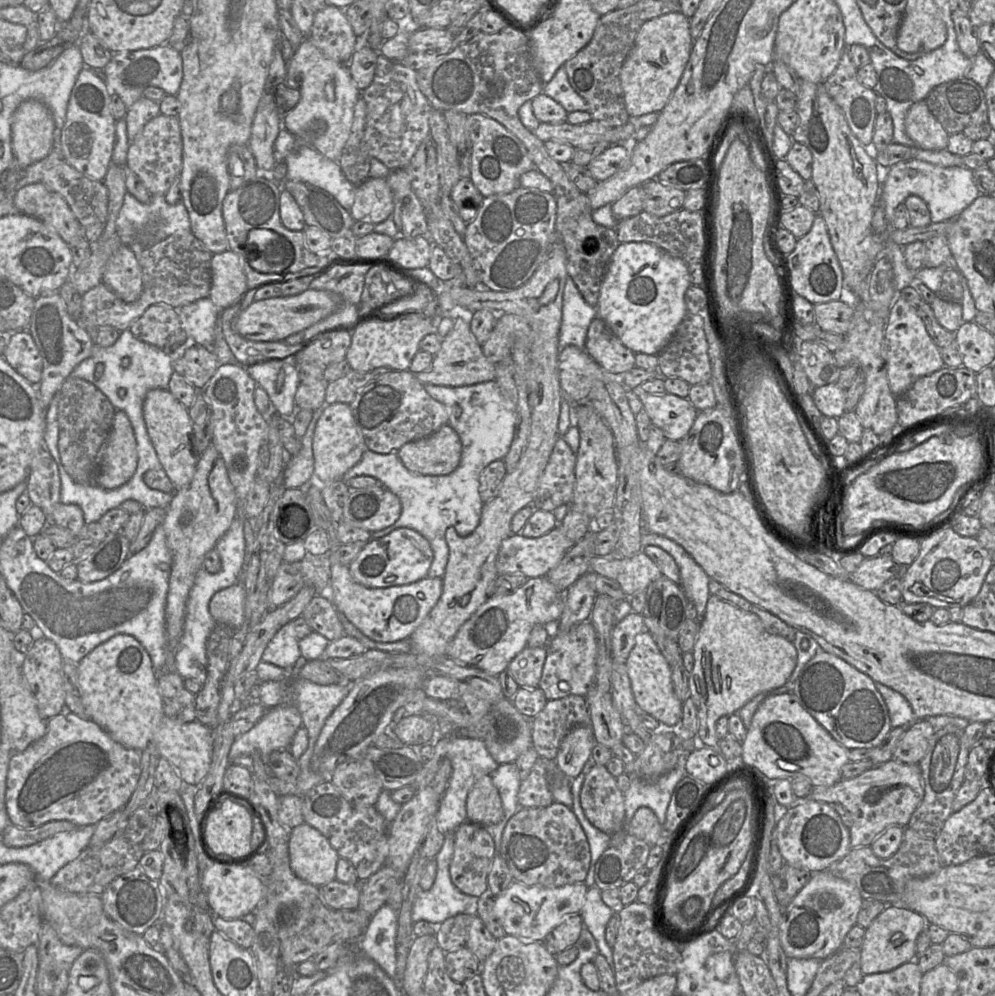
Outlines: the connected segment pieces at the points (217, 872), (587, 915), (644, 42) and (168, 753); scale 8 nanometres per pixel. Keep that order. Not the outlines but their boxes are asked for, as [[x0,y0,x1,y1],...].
[[201,863,265,919],[579,885,618,967],[620,11,692,117],[77,634,214,788]]

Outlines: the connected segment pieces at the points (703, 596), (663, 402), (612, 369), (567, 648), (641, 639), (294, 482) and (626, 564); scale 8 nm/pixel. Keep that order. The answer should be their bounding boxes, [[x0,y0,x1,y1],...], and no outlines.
[[641,529,710,623],[632,385,698,441],[585,317,635,376],[538,620,596,700],[625,629,683,727],[283,404,328,489],[590,551,662,596]]

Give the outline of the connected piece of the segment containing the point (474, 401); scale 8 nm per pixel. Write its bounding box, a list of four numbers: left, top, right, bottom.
[341,380,517,578]

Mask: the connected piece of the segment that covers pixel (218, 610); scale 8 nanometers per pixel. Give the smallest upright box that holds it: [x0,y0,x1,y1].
[209,583,246,630]

